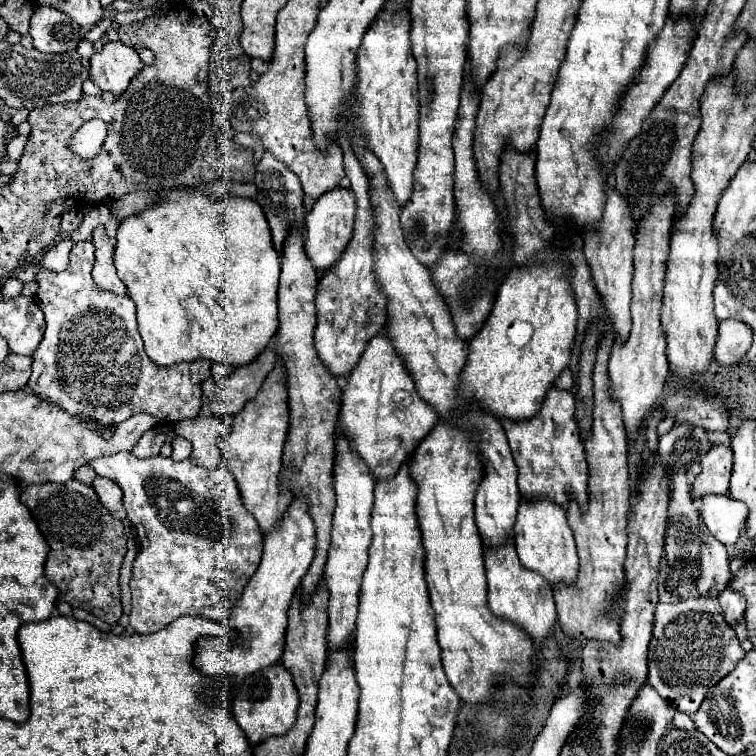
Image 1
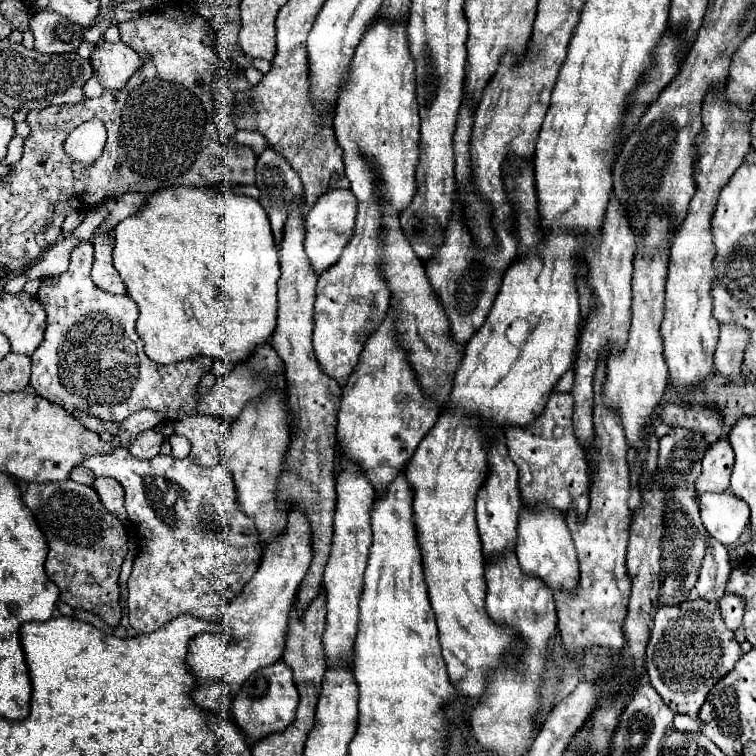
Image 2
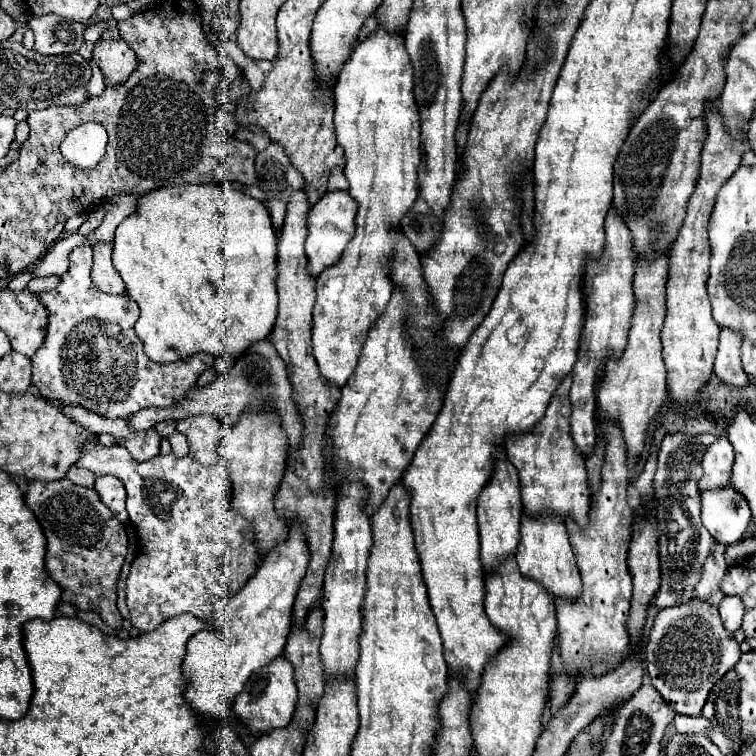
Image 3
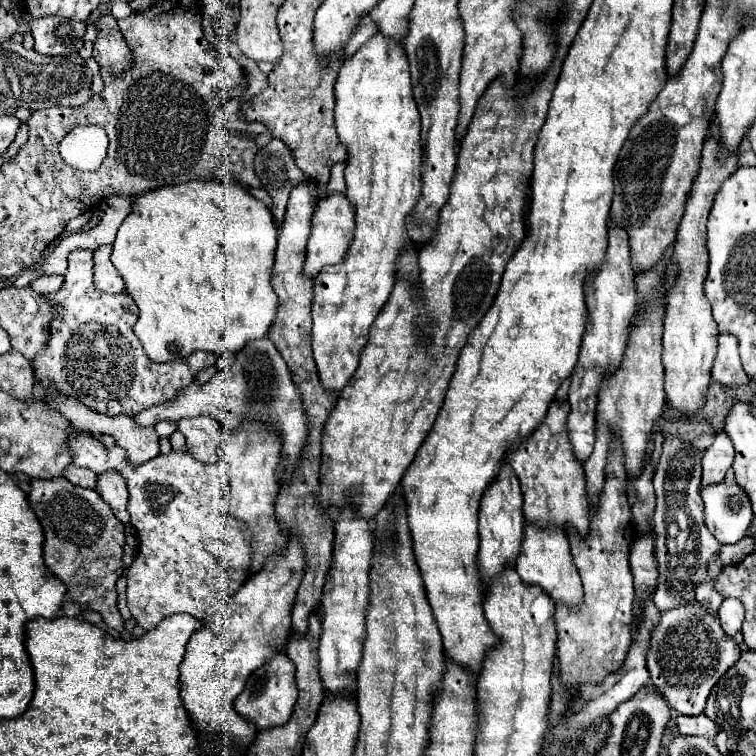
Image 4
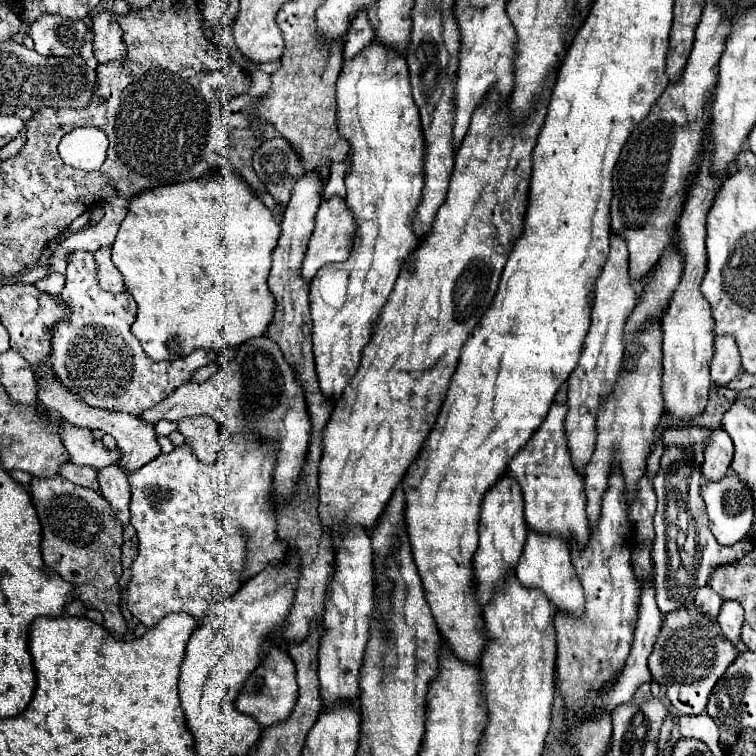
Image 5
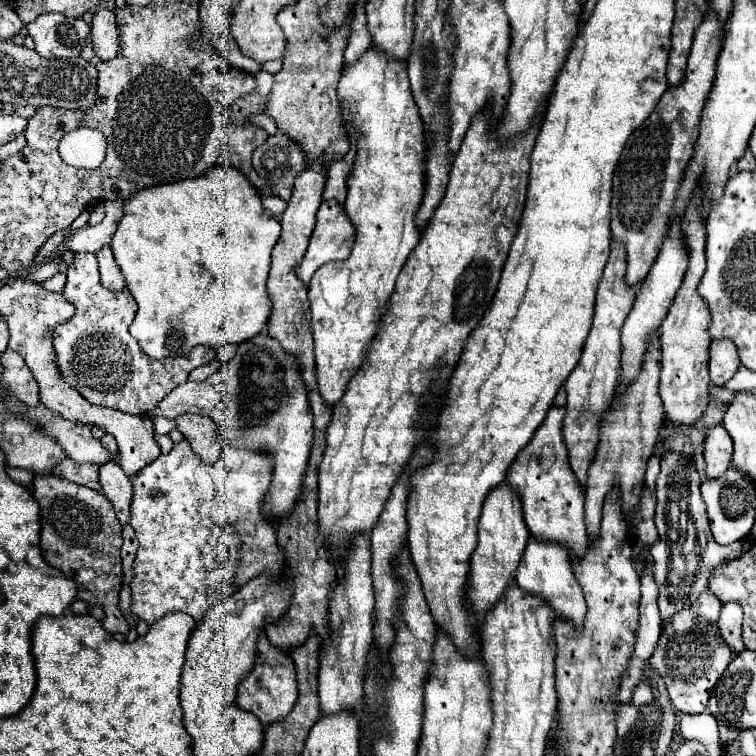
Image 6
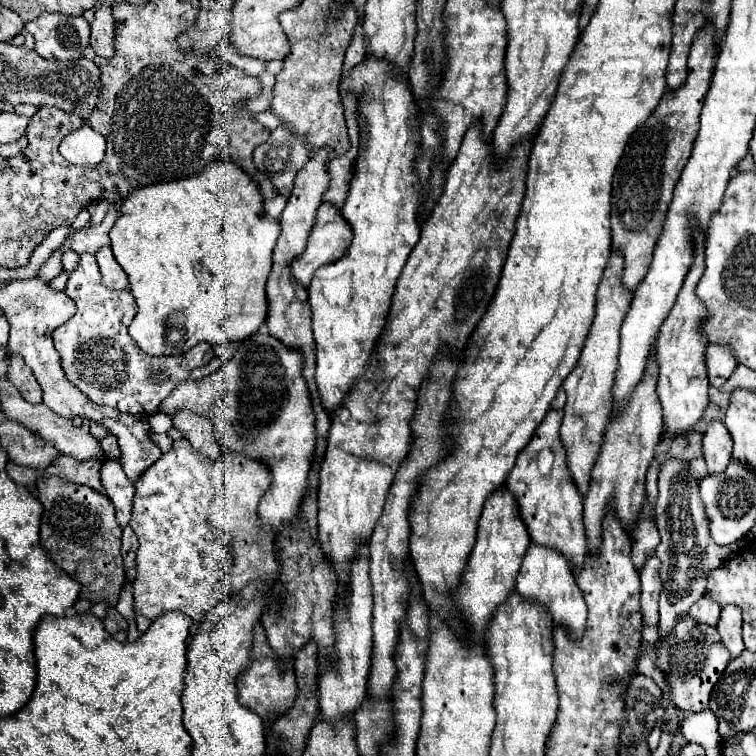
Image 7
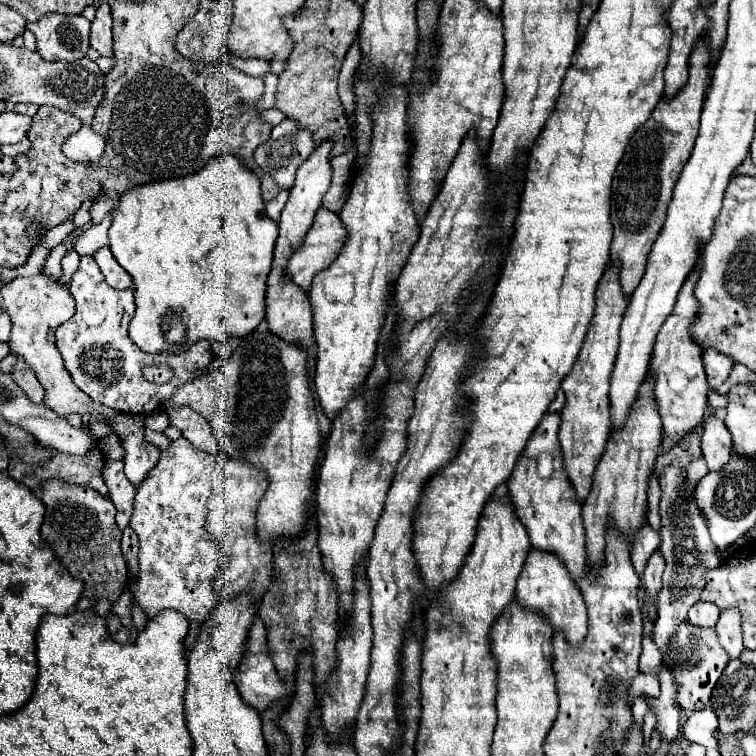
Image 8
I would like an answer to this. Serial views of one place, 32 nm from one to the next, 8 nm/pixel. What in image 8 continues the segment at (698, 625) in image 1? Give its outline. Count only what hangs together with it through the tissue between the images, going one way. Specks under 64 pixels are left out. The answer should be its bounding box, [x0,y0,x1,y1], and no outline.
[662,622,730,710]

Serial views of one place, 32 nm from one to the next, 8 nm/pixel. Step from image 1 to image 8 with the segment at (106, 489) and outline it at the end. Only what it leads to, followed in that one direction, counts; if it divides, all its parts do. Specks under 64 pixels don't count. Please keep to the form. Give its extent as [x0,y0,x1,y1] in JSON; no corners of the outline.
[102,460,136,530]

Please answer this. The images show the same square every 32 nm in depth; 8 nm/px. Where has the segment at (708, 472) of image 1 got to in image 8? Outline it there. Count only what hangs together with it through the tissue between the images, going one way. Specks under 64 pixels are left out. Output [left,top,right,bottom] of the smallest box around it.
[702,416,732,470]

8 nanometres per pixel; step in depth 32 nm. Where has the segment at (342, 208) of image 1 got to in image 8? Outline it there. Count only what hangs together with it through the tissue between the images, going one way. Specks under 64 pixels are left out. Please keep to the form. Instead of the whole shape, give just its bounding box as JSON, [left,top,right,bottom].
[288,206,348,290]

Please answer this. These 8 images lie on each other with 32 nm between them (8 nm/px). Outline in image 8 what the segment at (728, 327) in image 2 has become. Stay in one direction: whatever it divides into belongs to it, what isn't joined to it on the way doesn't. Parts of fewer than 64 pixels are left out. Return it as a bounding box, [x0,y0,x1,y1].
[704,348,734,388]

